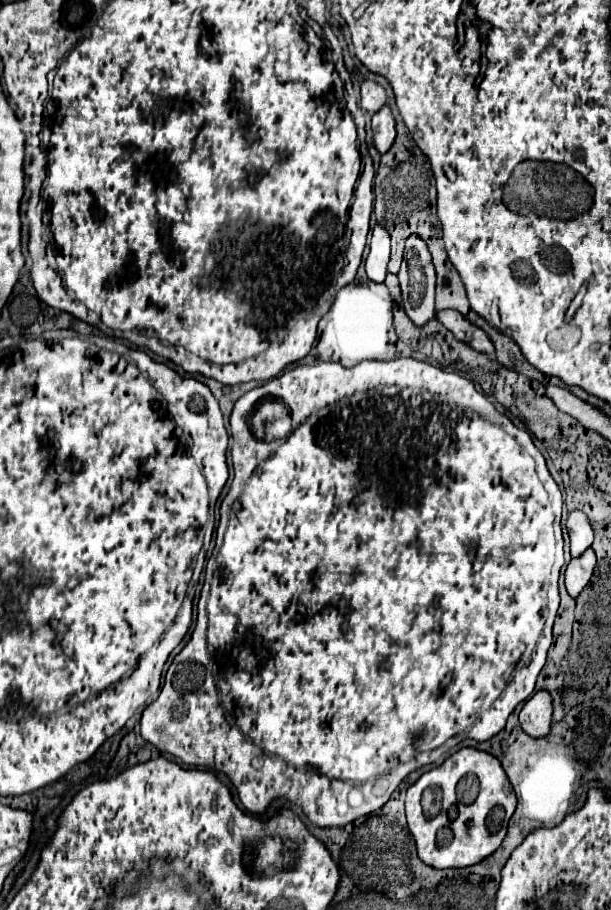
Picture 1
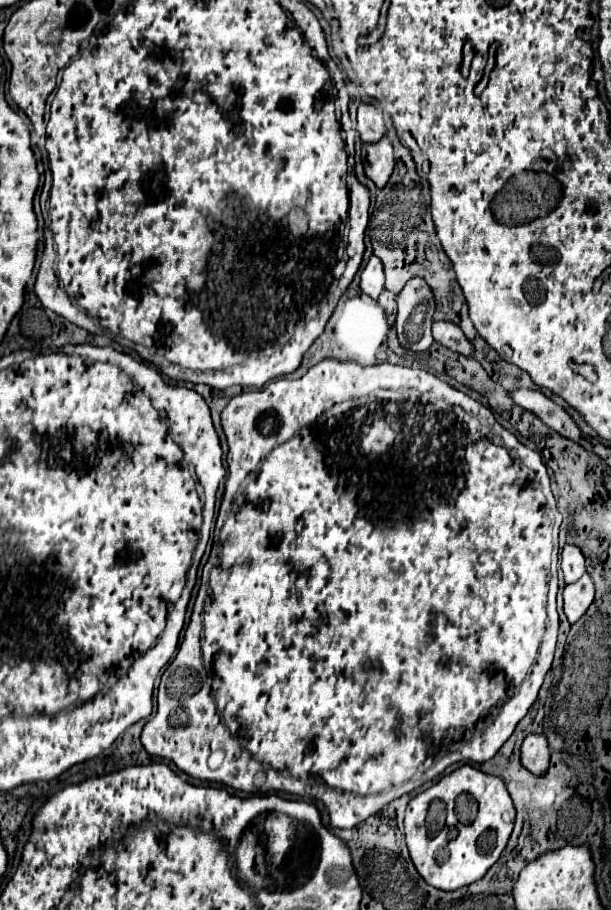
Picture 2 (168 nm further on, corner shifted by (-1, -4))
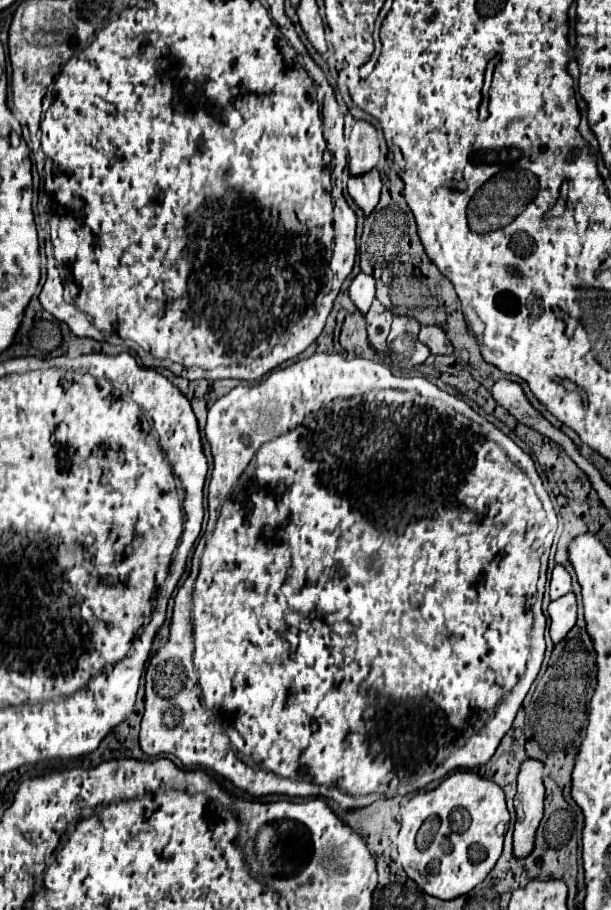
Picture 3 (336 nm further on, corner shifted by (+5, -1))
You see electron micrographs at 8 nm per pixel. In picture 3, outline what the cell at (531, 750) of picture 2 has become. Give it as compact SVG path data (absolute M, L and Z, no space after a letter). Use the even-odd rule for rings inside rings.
M525 759L519 773L517 795L513 807L517 813L517 823L513 831L513 857L523 859L535 847L535 831L543 819L543 763L537 759Z

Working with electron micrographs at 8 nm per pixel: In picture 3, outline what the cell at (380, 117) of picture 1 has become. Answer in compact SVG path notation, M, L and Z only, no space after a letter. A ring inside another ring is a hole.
M373 169L371 173L367 173L367 177L359 177L359 181L349 181L347 191L349 191L351 199L357 203L357 207L363 209L365 217L369 217L369 213L375 209L375 205L379 201L379 193L381 193L379 171Z

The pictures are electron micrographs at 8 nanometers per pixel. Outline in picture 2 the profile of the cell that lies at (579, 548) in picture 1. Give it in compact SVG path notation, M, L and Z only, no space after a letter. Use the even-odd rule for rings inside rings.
M565 544L561 552L561 570L565 584L579 580L585 574L585 554L577 544Z

